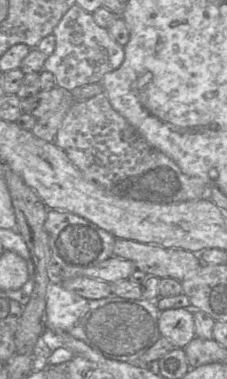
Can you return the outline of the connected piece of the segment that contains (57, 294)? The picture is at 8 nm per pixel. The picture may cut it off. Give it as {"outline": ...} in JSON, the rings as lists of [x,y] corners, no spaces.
{"outline":[[[52,262],[48,266],[48,276],[50,284],[44,316],[46,330],[55,334],[69,333],[104,358],[127,363],[138,363],[139,358],[161,338],[158,327],[161,311],[154,301],[115,295],[86,299],[61,285],[61,268]]]}

